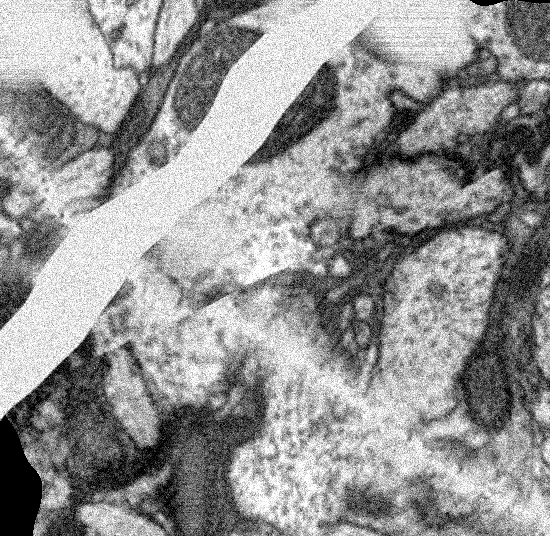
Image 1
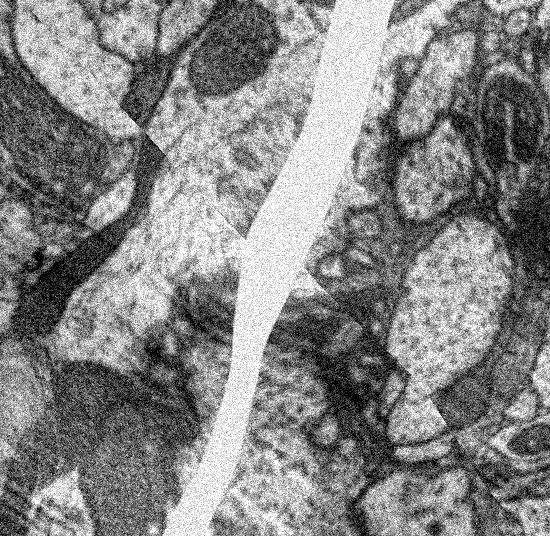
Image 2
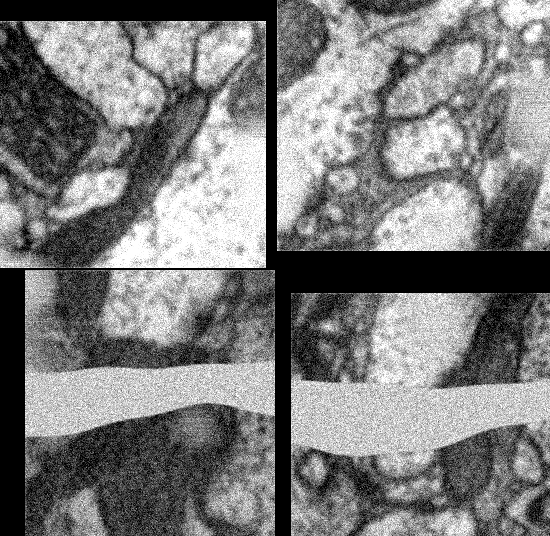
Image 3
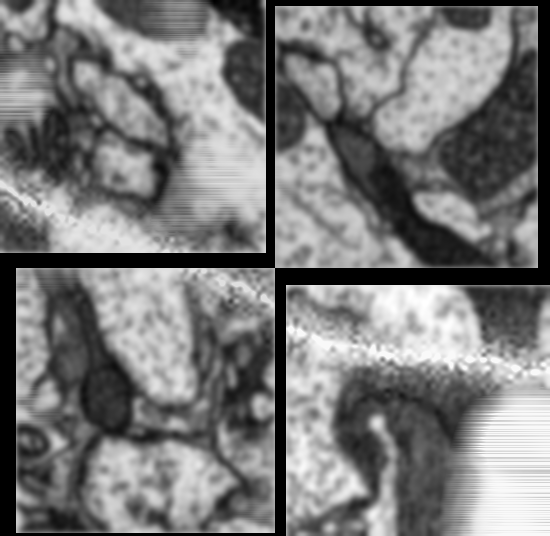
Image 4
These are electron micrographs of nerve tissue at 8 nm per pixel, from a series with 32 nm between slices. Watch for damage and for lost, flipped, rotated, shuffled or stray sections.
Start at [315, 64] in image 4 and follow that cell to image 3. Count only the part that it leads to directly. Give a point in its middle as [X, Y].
[229, 43]

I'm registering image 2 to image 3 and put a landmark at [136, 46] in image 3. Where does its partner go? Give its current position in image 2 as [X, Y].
[100, 31]

